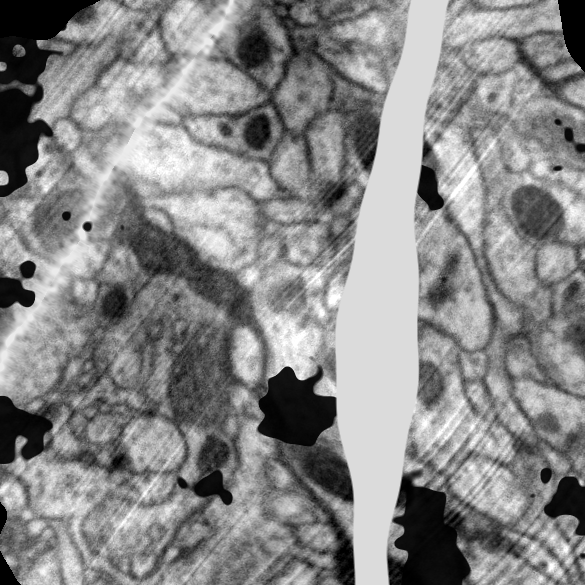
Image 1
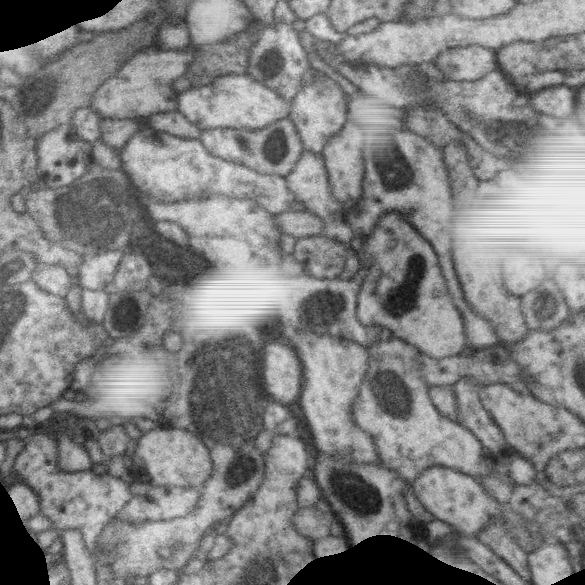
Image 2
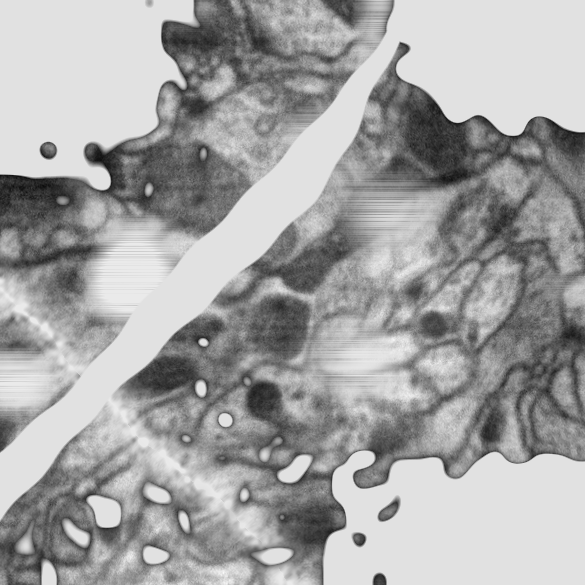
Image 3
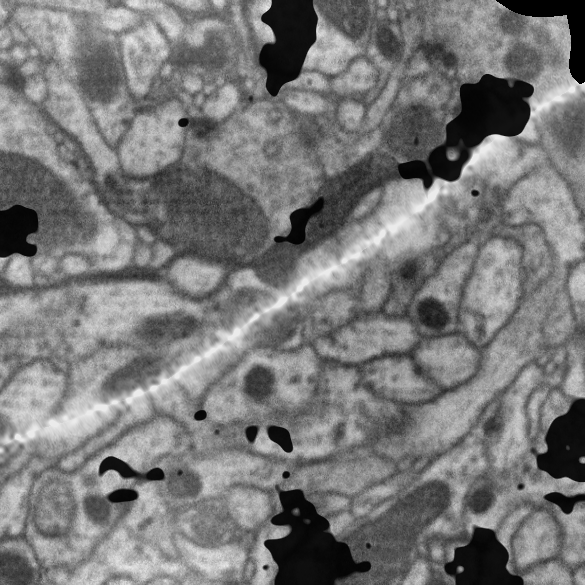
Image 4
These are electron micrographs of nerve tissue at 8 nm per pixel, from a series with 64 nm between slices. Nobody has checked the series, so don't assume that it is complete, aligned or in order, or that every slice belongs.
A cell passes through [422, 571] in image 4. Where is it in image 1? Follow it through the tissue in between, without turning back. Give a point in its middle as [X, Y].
[584, 90]

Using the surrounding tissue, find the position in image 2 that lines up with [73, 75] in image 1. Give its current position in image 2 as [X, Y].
[94, 65]

